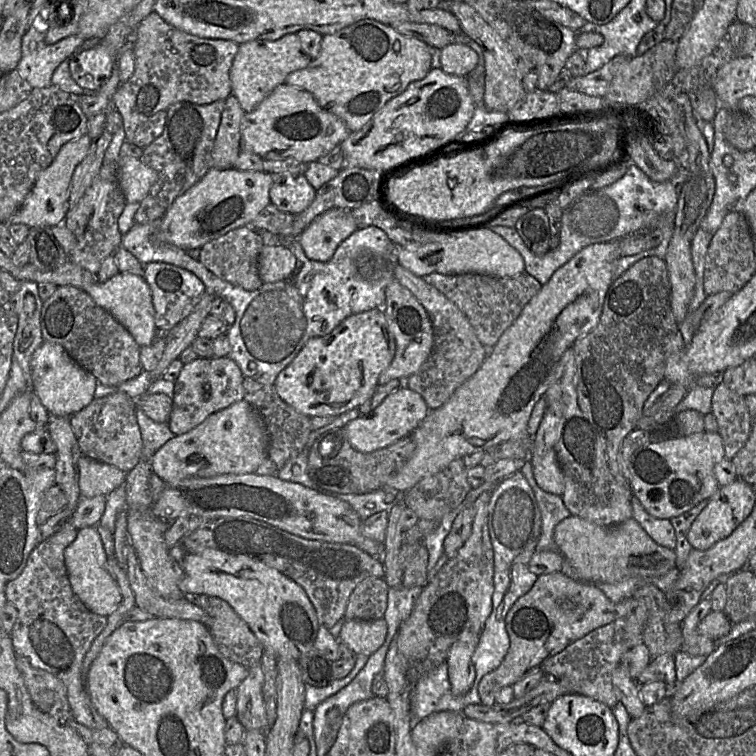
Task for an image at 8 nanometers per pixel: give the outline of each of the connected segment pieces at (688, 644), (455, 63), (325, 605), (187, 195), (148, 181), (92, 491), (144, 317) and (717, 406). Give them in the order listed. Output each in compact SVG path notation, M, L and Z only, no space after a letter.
M709 598L701 600L681 622L683 649L693 656L709 656L714 650L714 641L698 633L699 623L711 612Z
M450 44L441 50L440 65L443 72L454 76L467 76L477 65L478 54L465 44Z
M225 517L193 532L184 542L187 553L217 549L246 556L272 567L297 583L312 603L320 626L331 629L344 617L353 590L367 578L384 578L381 559L342 543L309 540L250 517Z
M211 168L197 183L175 199L165 211L155 240L184 251L204 244L242 226L249 226L269 203L273 175L265 171Z
M122 157L117 163L117 180L127 203L140 203L158 179L157 172L141 159Z
M84 455L77 461L77 473L82 498L108 496L126 481L122 470Z
M119 272L103 283L97 282L82 290L98 306L112 314L129 331L140 347L148 346L153 339L159 336L154 320L151 290L143 276Z
M719 383L712 395L711 413L718 424L724 457L731 460L745 444L753 424L744 396Z

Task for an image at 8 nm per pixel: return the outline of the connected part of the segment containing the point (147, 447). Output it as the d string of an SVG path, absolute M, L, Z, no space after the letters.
M138 409L136 416L142 438L142 457L151 459L160 447L176 435L170 430L168 422L154 422Z

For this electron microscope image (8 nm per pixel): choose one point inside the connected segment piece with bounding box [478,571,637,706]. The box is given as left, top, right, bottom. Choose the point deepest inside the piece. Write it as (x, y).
(558, 610)

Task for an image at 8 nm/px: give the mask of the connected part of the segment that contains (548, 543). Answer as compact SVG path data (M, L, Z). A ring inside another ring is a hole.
M527 460L520 472L530 485L541 514L541 532L536 551L558 551L554 530L562 520L572 516L562 497L542 490L533 475L532 464Z

